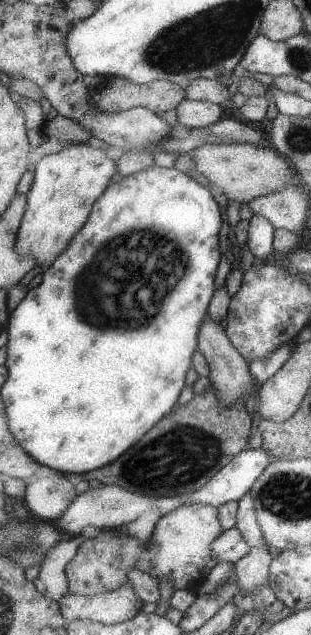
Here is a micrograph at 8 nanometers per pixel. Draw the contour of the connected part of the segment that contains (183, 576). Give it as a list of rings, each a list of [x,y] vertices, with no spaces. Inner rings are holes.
[[[191,502],[187,506],[179,506],[164,514],[155,523],[153,534],[147,541],[148,548],[159,546],[157,556],[151,558],[153,572],[149,574],[159,583],[169,580],[174,590],[186,589],[197,593],[199,584],[204,583],[211,569],[217,564],[217,558],[211,543],[223,534],[218,508],[201,502]]]

